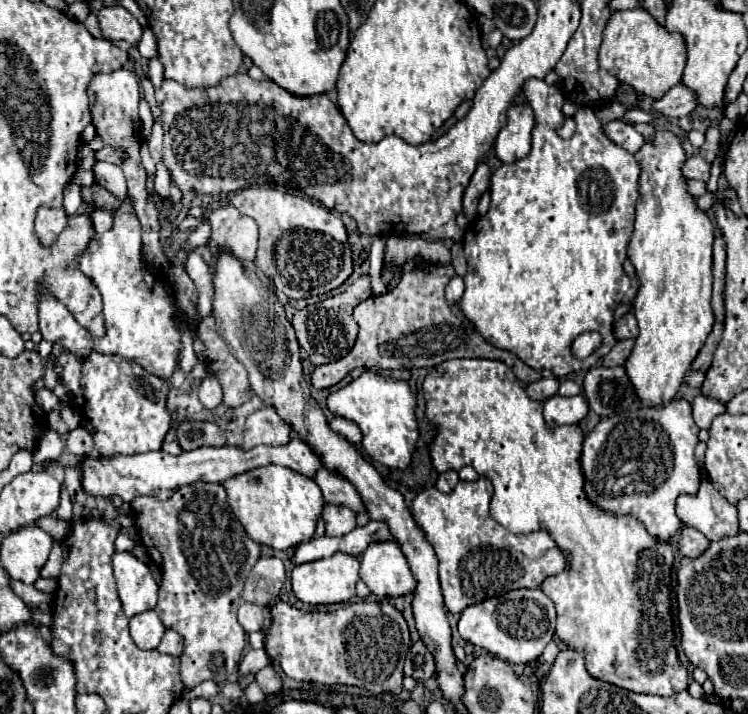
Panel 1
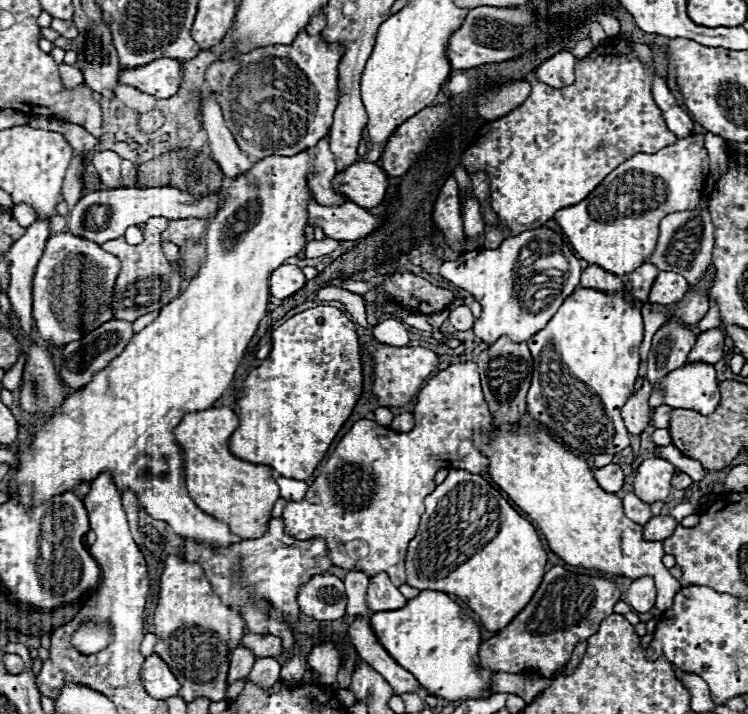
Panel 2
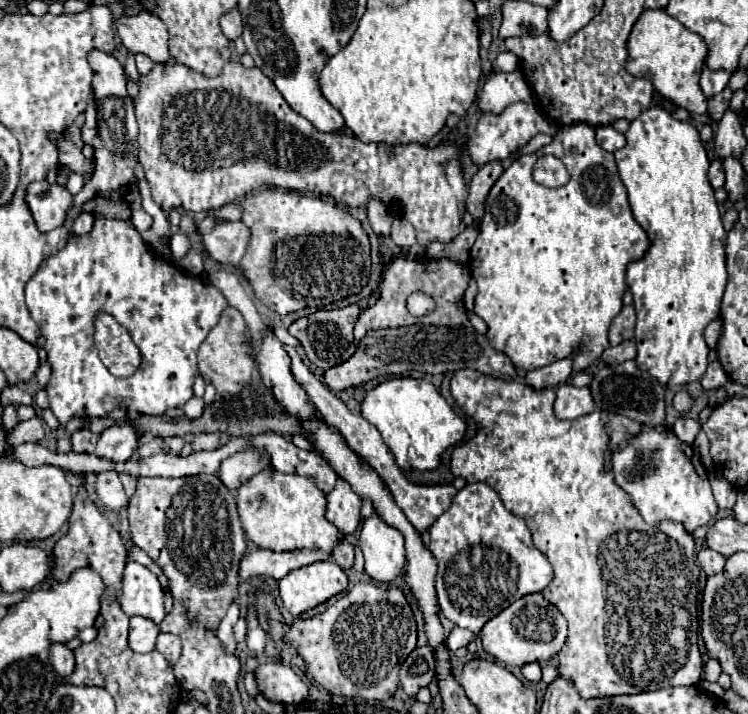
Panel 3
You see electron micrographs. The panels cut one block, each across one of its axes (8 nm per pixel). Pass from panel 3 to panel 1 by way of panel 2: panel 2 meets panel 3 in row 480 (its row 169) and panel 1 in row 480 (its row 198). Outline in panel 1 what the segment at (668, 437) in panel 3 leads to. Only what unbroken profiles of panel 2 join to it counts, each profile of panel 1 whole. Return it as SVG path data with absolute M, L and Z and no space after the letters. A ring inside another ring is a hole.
M684 398L672 400L668 406L638 408L638 410L602 418L592 428L592 432L584 436L584 442L582 442L580 468L584 476L586 498L594 506L606 512L612 512L616 516L636 518L640 524L644 524L650 536L668 540L682 528L682 522L676 518L676 512L674 512L676 498L682 492L696 494L696 486L700 484L700 466L694 458L694 448L698 444L698 432L700 428L696 426L692 418L692 406Z

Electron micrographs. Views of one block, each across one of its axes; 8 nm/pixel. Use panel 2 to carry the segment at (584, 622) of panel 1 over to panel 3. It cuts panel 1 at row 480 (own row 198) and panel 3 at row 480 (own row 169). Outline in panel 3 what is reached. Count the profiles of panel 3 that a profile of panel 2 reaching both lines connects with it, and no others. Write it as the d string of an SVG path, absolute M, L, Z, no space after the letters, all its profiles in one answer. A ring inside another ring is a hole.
M458 370L452 376L450 382L452 396L456 404L476 420L478 432L470 442L464 442L454 448L452 452L452 474L458 478L464 478L468 484L472 482L486 482L490 488L494 488L504 502L504 506L514 512L516 516L524 518L530 532L534 546L546 554L550 564L554 566L554 580L542 590L542 596L552 602L562 616L568 620L568 642L564 650L558 654L558 676L570 680L578 694L582 698L608 698L608 696L620 696L620 694L640 694L670 686L694 686L700 682L704 672L702 654L698 648L698 586L700 586L700 566L696 560L696 540L692 532L688 532L680 522L664 520L660 524L646 524L644 518L634 508L630 494L622 490L612 476L612 452L622 450L628 446L628 442L642 432L642 426L638 422L632 422L630 418L624 418L620 414L608 414L602 410L596 410L592 414L580 416L576 420L560 420L554 414L554 400L556 392L552 388L534 390L528 384L522 384L518 380L500 380L490 378L484 374L476 374L476 370Z

